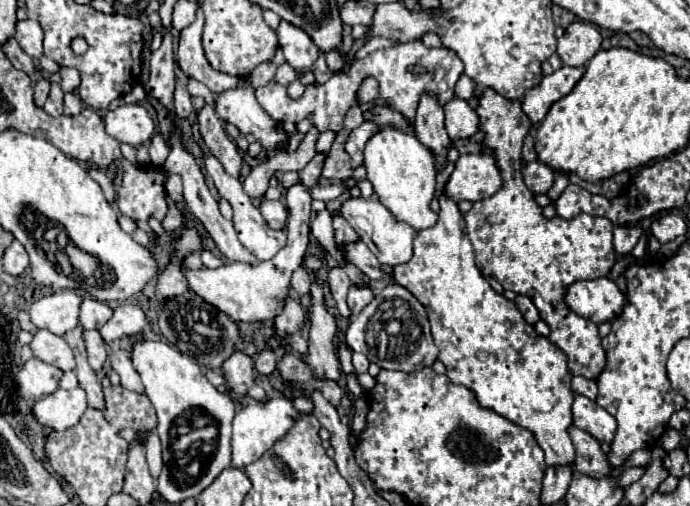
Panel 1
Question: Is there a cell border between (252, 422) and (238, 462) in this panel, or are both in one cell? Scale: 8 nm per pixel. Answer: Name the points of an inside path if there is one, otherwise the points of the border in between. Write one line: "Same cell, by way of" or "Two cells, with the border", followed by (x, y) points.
Same cell, by way of (247, 442)

